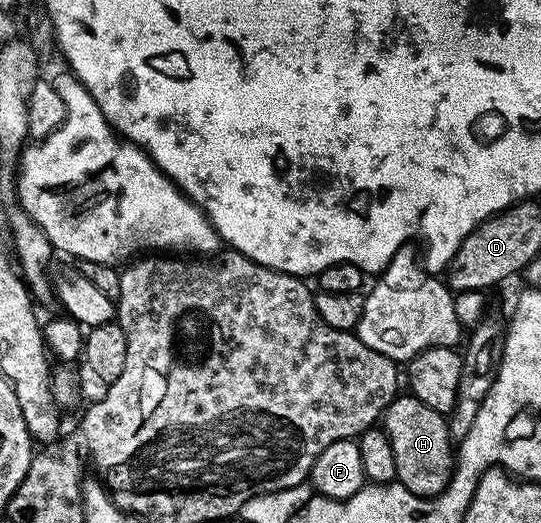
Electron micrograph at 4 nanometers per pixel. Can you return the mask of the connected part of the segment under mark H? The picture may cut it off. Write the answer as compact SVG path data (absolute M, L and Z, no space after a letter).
M398 395L385 409L383 428L395 455L397 481L404 489L420 497L434 497L449 486L455 468L455 445L442 413L419 403L412 395Z

